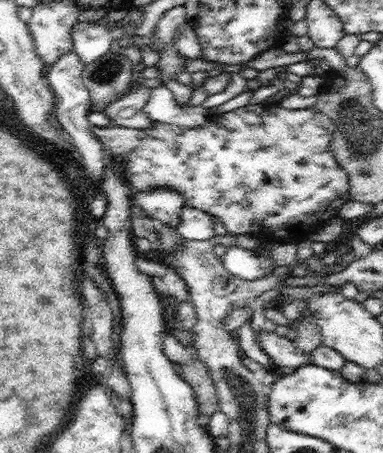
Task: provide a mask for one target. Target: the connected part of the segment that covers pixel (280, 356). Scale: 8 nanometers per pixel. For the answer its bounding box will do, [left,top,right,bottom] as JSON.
[257,329,311,371]

